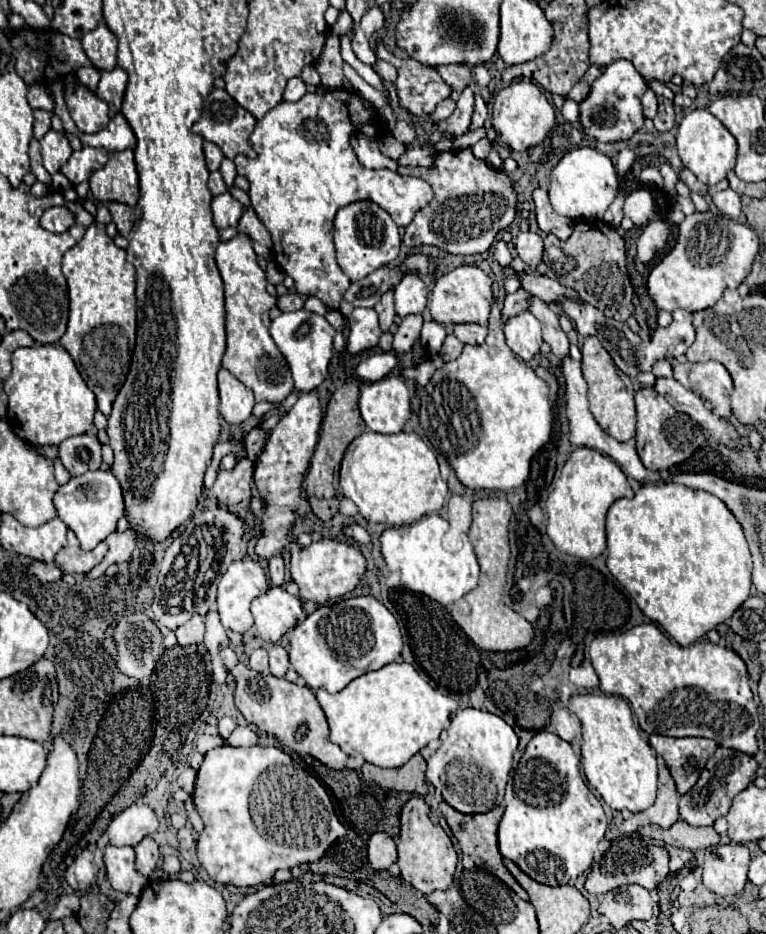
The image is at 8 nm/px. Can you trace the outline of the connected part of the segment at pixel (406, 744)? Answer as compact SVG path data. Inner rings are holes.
M393 662L355 678L337 694L317 690L315 696L327 716L331 742L339 744L345 754L361 754L379 768L397 768L427 746L429 740L439 738L449 716L457 710L457 702L445 692L425 680L411 664Z

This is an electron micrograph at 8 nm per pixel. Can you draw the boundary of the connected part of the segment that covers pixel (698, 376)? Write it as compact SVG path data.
M673 362L673 378L681 382L687 390L695 392L713 414L725 420L731 418L729 396L733 390L733 380L721 362Z

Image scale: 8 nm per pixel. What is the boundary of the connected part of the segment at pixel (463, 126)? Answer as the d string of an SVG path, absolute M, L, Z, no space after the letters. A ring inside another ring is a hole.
M467 88L461 92L455 112L451 116L438 123L439 132L449 132L453 136L459 137L469 130L471 124L471 114L473 114L473 90Z

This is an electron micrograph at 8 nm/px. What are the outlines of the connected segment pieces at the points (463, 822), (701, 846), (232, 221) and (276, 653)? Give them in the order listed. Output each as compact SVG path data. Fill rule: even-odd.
M441 802L441 804L439 804L439 810L441 810L441 814L445 816L445 822L447 822L447 826L451 828L451 832L453 832L453 836L455 836L455 840L457 840L461 852L467 854L467 856L471 856L471 860L473 860L479 868L489 870L493 876L497 876L499 880L503 880L511 890L515 890L515 894L519 894L523 900L527 900L527 892L525 892L525 890L517 884L517 880L509 874L509 870L505 868L503 858L501 858L501 854L499 854L499 848L497 848L497 826L499 826L499 820L501 820L501 816L503 816L503 808L501 808L501 806L495 806L493 810L489 810L489 812L485 812L485 814L461 814L461 812L457 812L455 808L451 808L447 802Z
M683 820L675 822L671 828L663 830L663 828L655 828L653 830L653 838L661 840L669 846L677 846L683 850L705 850L707 846L717 846L719 844L719 834L713 830L713 826L705 826L705 828L697 828L691 826Z
M225 192L225 194L219 194L219 196L213 198L211 210L213 210L215 226L219 230L223 230L223 228L229 228L229 226L237 226L241 212L243 212L243 206L229 192Z
M275 644L269 650L269 664L271 664L271 674L277 678L283 678L287 668L289 668L289 656L287 650L281 644Z

